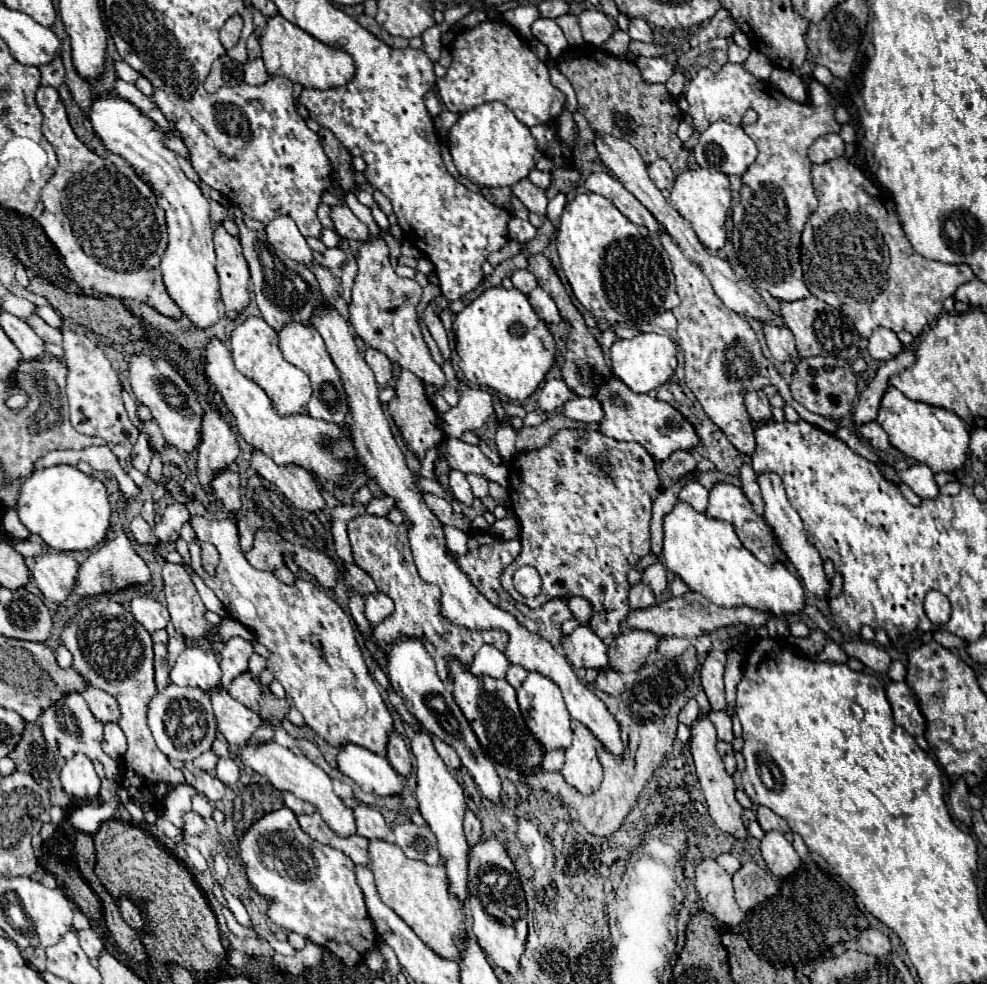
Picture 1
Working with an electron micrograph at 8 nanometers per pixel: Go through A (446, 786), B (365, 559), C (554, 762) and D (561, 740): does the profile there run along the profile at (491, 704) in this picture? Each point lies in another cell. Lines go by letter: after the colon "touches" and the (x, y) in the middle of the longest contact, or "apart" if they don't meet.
A: apart
B: touches (449, 666)
C: touches (542, 760)
D: touches (527, 724)

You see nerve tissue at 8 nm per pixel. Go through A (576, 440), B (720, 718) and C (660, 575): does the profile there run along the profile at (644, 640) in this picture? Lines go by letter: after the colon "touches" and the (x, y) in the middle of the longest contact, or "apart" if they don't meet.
A: touches (615, 635)
B: apart
C: apart

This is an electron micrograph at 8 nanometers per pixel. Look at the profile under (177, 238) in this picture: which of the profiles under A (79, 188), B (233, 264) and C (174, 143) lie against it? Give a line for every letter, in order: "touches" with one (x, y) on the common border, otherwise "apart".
A: touches (164, 251)
B: touches (215, 260)
C: touches (165, 141)

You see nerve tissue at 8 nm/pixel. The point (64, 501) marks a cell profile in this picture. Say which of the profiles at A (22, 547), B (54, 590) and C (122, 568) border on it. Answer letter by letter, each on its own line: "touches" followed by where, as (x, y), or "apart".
A: touches (41, 541)
B: touches (59, 551)
C: touches (97, 546)

